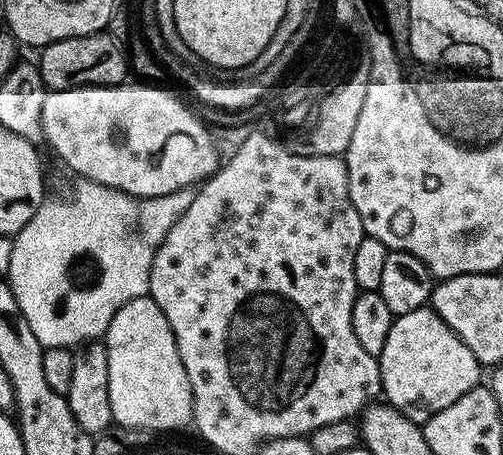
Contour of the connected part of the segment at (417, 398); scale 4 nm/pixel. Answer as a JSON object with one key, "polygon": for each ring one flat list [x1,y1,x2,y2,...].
{"polygon":[[428,306,393,317,386,348,382,348,378,361,380,389,387,405,421,424,442,408,450,408,458,396,466,396,481,381,482,367,474,352]]}

